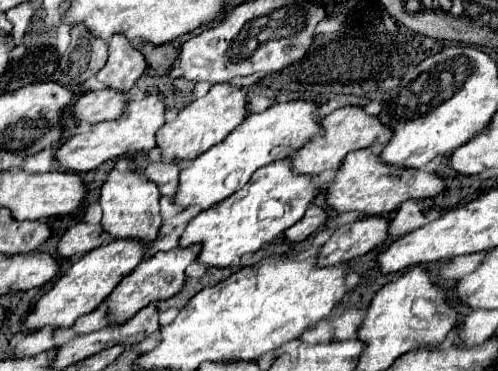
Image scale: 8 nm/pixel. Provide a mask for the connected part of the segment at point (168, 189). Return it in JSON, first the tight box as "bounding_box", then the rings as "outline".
{"bounding_box":[143,161,179,197],"outline":[[[153,161],[143,169],[143,175],[153,181],[159,189],[161,197],[173,197],[175,189],[179,185],[179,163],[163,163],[163,161]]]}

